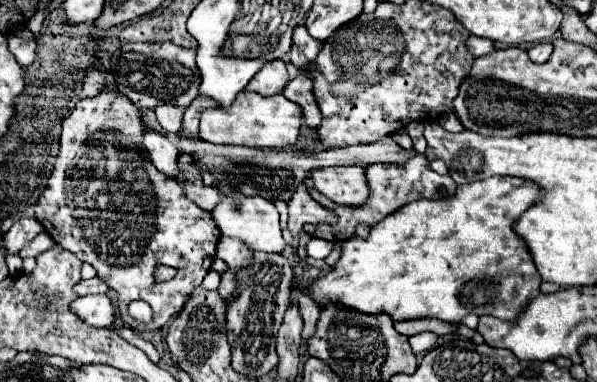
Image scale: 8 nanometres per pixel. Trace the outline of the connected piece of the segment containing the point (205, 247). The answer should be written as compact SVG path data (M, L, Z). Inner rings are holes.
M97 56L93 58L93 68L103 74L105 88L93 98L83 98L75 106L75 110L63 120L57 162L49 176L49 184L45 192L35 204L35 214L37 214L37 220L43 224L43 228L47 230L47 234L61 248L73 252L79 260L89 262L97 270L97 276L119 294L117 296L119 316L127 326L131 326L135 332L145 332L145 330L155 332L155 330L161 330L171 320L171 316L181 312L185 304L185 296L191 294L203 282L215 258L219 228L215 226L209 212L195 206L183 194L183 190L173 178L163 176L151 164L151 160L147 160L147 156L141 152L143 148L141 108L137 108L123 92L119 92L113 80L113 74L101 64ZM85 152L95 152L93 156L95 162L91 162L89 166L85 166ZM155 264L167 264L177 268L175 278L169 282L155 282L153 278ZM131 300L145 300L153 308L153 322L141 324L133 320L127 314L127 304Z

